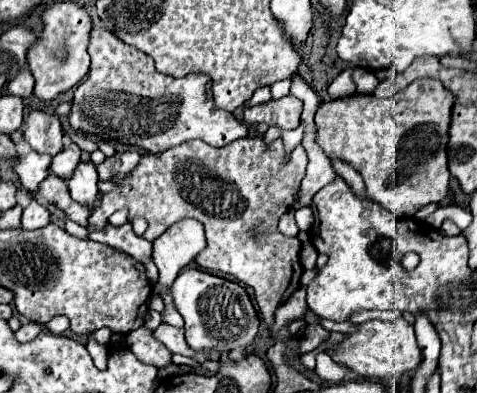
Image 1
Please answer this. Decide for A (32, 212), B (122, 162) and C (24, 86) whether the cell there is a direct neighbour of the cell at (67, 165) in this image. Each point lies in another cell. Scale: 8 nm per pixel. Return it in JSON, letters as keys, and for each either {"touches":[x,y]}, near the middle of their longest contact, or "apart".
{"A":"apart","B":"apart","C":"apart"}

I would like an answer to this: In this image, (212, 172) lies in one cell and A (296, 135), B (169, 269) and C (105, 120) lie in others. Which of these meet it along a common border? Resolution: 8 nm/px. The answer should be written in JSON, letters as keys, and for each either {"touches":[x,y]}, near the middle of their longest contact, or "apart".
{"A":{"touches":[283,146]},"B":{"touches":[193,219]},"C":{"touches":[202,139]}}

